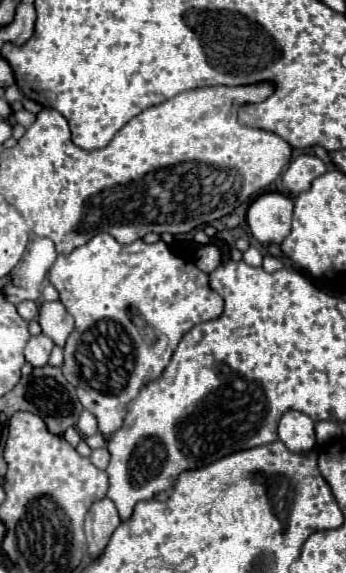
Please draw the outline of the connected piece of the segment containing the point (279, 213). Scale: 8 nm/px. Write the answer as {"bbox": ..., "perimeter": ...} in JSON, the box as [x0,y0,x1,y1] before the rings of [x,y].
{"bbox":[246,192,294,246],"perimeter":[[[280,192],[260,194],[246,212],[246,222],[252,236],[264,246],[280,244],[290,232],[292,208],[294,204],[290,196]]]}

